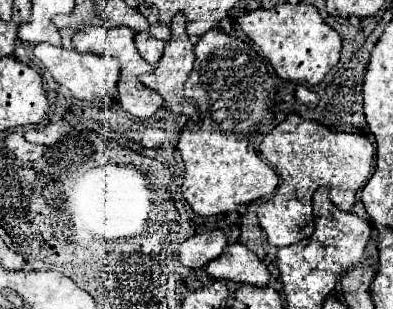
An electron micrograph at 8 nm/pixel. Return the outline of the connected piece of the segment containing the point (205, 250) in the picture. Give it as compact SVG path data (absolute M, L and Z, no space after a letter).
M213 229L195 237L189 237L181 247L179 247L179 257L181 263L189 269L201 269L215 257L223 253L227 245L227 233L221 229Z

